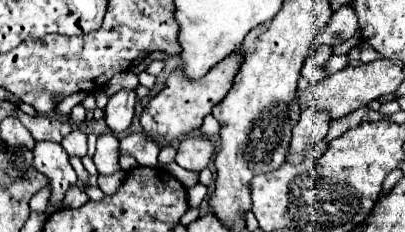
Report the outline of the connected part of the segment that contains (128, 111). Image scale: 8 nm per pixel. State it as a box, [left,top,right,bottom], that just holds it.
[104,90,136,132]

